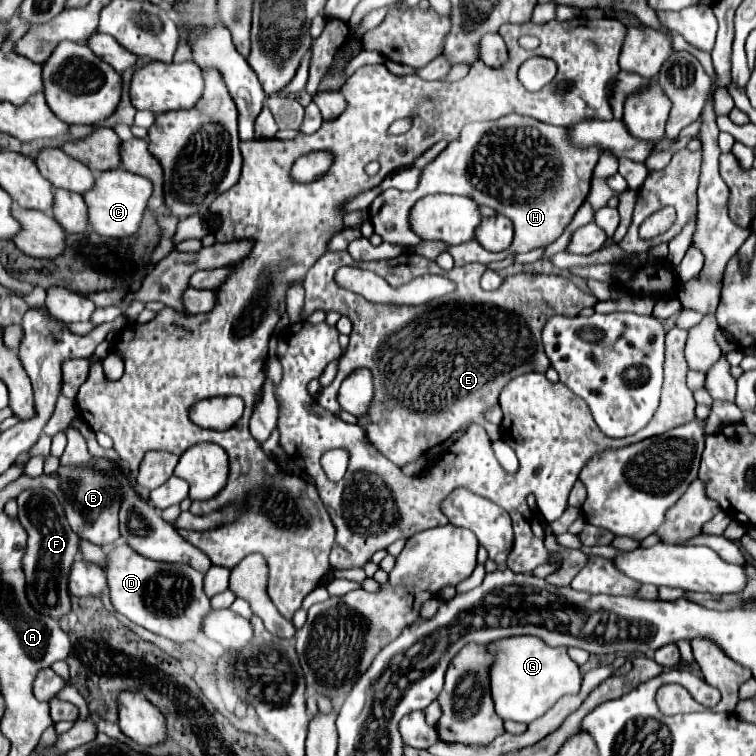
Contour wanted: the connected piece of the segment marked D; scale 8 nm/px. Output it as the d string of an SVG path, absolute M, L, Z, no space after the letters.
M118 544L106 554L106 578L110 588L110 600L116 612L130 622L148 628L154 634L166 636L174 642L192 640L202 626L206 610L210 610L210 598L204 594L204 574L186 564L166 564L144 558L128 544Z

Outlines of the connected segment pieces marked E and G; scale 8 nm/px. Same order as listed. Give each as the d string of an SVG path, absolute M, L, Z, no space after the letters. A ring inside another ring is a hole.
M326 252L304 278L304 318L314 310L334 310L348 316L352 322L350 344L340 356L338 374L320 393L317 402L337 414L341 408L336 396L342 380L358 368L368 368L374 378L374 398L366 418L360 418L360 426L366 430L370 444L396 466L416 462L422 454L440 442L446 442L466 422L482 424L491 441L500 439L499 426L488 424L482 418L482 412L484 408L498 404L500 390L514 376L526 372L546 372L550 368L550 360L546 358L540 340L544 320L550 314L576 316L582 308L598 302L596 296L578 290L568 278L548 274L514 274L508 276L498 290L486 292L480 288L480 276L486 268L478 262L452 268L450 272L438 268L434 260L416 254L400 254L388 260L360 264L362 270L376 272L392 288L408 284L424 274L440 274L456 284L456 302L450 296L444 296L428 304L420 304L418 308L428 306L428 310L422 312L418 308L374 304L338 286L334 274L342 266L358 268L358 262L352 260L348 252ZM462 302L486 304L496 310L504 310L506 322L510 316L510 324L490 324L490 310L486 310L486 306L470 306Z
M512 636L490 642L488 652L494 652L494 664L490 666L490 692L496 714L502 720L514 720L530 724L540 718L558 698L564 694L576 694L580 690L580 670L578 664L568 656L564 646L552 648L534 636Z

